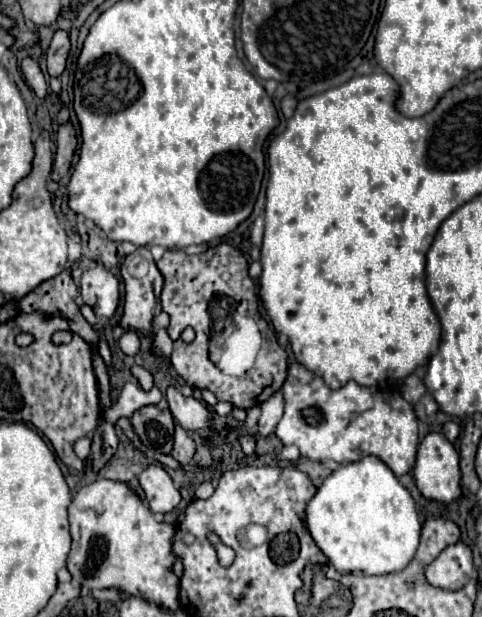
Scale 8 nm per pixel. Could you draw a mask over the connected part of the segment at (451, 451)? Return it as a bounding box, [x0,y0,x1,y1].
[414,434,462,504]

